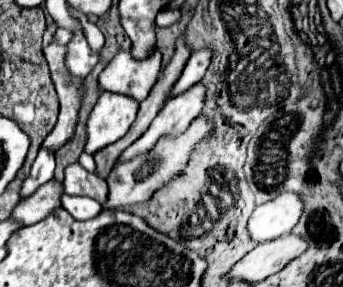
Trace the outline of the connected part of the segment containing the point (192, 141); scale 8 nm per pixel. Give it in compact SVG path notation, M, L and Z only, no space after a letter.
M200 114L194 122L190 122L188 130L182 132L178 138L160 138L154 150L150 150L150 154L140 154L138 158L132 158L130 162L120 162L118 166L114 166L108 176L110 194L104 204L104 210L146 202L158 188L166 186L166 182L170 182L172 178L176 178L176 174L182 174L186 170L190 162L190 154L194 152L198 142L210 138L212 134L214 134L214 122L210 122L210 118Z

